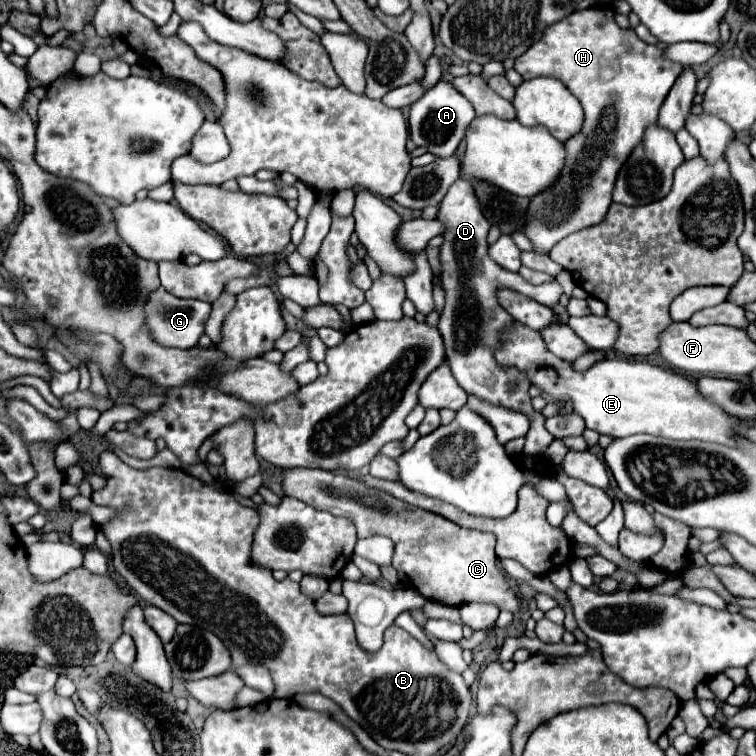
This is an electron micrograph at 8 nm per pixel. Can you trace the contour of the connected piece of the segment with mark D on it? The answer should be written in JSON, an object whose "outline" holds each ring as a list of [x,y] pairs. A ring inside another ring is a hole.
{"outline":[[[456,180],[444,200],[438,204],[436,220],[444,224],[442,232],[442,246],[440,246],[440,264],[442,274],[440,282],[446,294],[446,304],[438,320],[438,330],[442,334],[444,346],[446,346],[446,362],[456,378],[456,382],[474,398],[504,406],[510,410],[518,410],[530,416],[530,428],[526,434],[526,446],[524,452],[528,456],[542,456],[548,446],[554,440],[554,436],[545,428],[545,417],[536,412],[530,404],[530,380],[524,372],[520,372],[514,366],[502,366],[496,362],[494,352],[500,346],[500,336],[512,328],[510,314],[504,312],[504,308],[498,306],[498,290],[516,290],[544,306],[558,304],[560,296],[564,294],[562,286],[556,280],[544,282],[544,284],[530,284],[526,282],[518,272],[506,272],[504,268],[498,268],[494,260],[488,256],[488,230],[490,224],[486,224],[486,218],[482,216],[482,210],[478,208],[478,200],[474,200],[474,190],[470,188],[468,180]],[[516,382],[516,392],[508,392],[508,384]]]}

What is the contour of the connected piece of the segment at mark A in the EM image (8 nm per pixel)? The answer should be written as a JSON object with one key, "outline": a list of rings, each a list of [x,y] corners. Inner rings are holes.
{"outline":[[[440,80],[420,100],[410,106],[410,138],[416,146],[428,148],[434,156],[452,156],[466,134],[468,124],[474,120],[472,104],[454,88],[452,82]]]}

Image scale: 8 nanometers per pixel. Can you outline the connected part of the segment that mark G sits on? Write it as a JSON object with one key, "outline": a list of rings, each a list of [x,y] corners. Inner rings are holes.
{"outline":[[[162,286],[150,292],[144,308],[144,324],[150,336],[154,338],[154,342],[166,348],[194,348],[198,338],[204,334],[204,324],[212,310],[212,306],[202,300],[182,300],[170,296],[170,292],[166,292]]]}

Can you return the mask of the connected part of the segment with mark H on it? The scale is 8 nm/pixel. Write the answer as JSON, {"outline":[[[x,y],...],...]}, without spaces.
{"outline":[[[592,6],[586,10],[572,12],[564,20],[546,28],[542,40],[534,42],[522,56],[516,58],[514,70],[524,80],[550,76],[550,78],[564,82],[564,86],[580,100],[584,114],[586,114],[582,132],[574,136],[574,140],[566,142],[568,156],[566,156],[566,172],[562,174],[562,180],[558,180],[558,184],[550,188],[550,192],[542,192],[530,200],[530,212],[528,212],[524,234],[532,240],[536,252],[548,254],[550,248],[558,240],[566,238],[568,234],[602,222],[612,202],[610,192],[612,192],[618,168],[624,164],[634,144],[642,140],[644,128],[658,120],[658,110],[668,90],[672,88],[674,80],[682,72],[682,64],[668,60],[660,48],[642,42],[634,34],[634,30],[620,28],[614,20],[612,8]]]}

